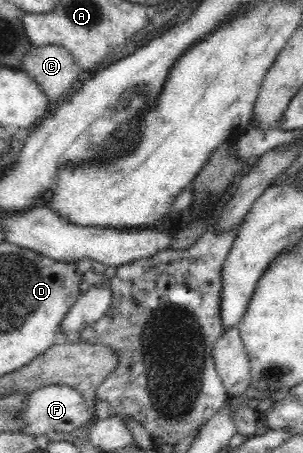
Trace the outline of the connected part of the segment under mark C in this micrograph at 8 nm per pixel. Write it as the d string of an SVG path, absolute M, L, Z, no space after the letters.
M58 45L32 47L25 55L21 64L24 72L28 73L46 94L48 100L60 100L70 86L78 78L79 66L74 62L72 55Z

